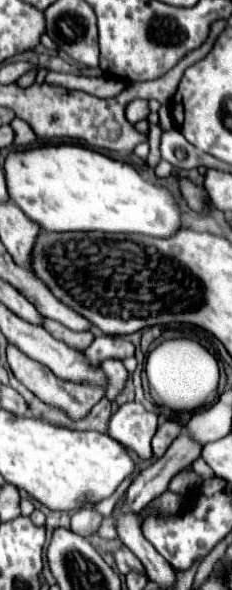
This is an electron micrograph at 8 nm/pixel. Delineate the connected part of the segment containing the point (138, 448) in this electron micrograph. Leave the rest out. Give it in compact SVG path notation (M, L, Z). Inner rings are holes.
M137 402L121 404L107 420L107 434L141 458L151 456L151 438L157 430L157 414Z

